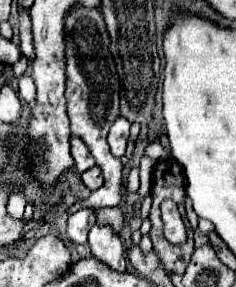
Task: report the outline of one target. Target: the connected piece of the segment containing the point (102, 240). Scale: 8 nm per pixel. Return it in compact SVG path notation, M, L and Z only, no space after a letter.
M94 223L90 233L88 233L88 243L90 243L90 249L92 249L94 257L104 261L112 269L118 269L118 271L126 269L122 241L108 223L106 225Z

